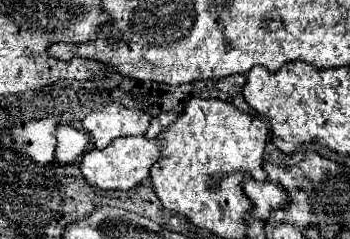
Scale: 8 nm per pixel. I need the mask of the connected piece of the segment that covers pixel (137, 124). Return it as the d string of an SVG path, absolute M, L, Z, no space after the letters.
M108 103L82 119L82 127L94 137L96 149L104 149L116 137L144 135L150 115L142 109L128 109L120 103Z

